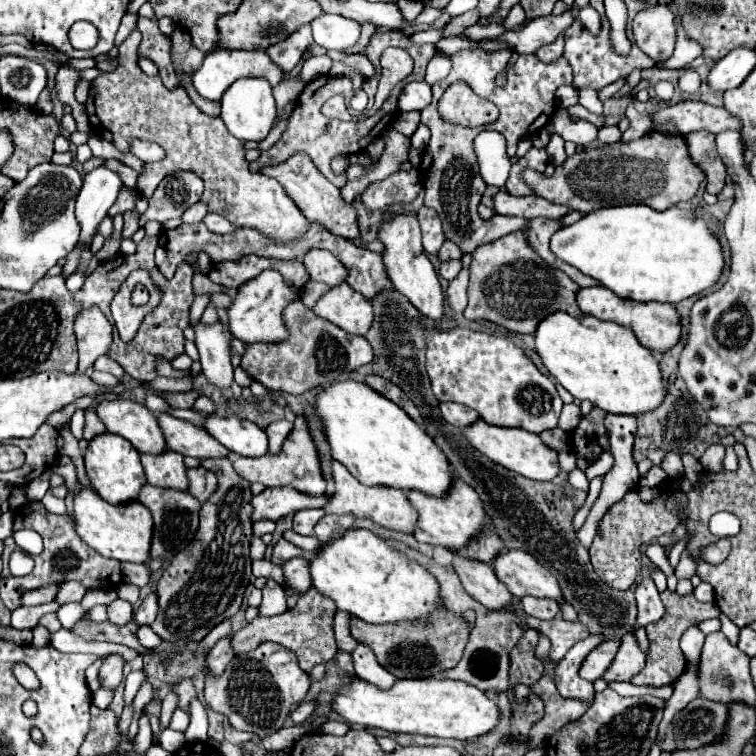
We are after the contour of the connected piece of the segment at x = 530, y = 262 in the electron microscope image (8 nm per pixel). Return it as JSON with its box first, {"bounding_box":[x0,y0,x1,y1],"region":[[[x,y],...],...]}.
{"bounding_box":[464,232,584,334],"region":[[[512,232],[472,252],[468,306],[464,316],[468,320],[494,322],[510,332],[534,334],[536,322],[556,310],[564,310],[572,316],[584,316],[576,304],[578,288],[580,286],[564,272],[542,262],[542,258],[528,246],[524,234]]]}

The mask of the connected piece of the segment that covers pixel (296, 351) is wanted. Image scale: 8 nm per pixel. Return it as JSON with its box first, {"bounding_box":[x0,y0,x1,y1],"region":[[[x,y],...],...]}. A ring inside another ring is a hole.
{"bounding_box":[242,299,372,396],"region":[[[300,299],[292,300],[284,308],[282,320],[288,330],[286,340],[272,344],[250,344],[242,354],[242,368],[248,372],[248,376],[252,376],[256,382],[262,382],[270,390],[298,396],[316,386],[334,382],[336,370],[350,372],[372,360],[372,346],[368,346],[364,336],[346,334],[346,330],[334,326],[326,318],[316,316]]]}

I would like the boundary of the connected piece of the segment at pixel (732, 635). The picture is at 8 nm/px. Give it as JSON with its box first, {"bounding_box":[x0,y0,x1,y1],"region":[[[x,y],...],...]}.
{"bounding_box":[720,614,740,646],"region":[[[720,614],[720,622],[722,622],[722,632],[724,632],[724,636],[734,644],[734,646],[738,646],[738,634],[740,634],[740,628],[738,626],[734,626],[732,622],[728,622],[728,618],[724,616],[724,614]]]}

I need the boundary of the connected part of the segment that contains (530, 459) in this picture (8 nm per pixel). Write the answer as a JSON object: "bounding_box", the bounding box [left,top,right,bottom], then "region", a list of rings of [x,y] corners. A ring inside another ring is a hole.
{"bounding_box":[462,420,558,482],"region":[[[476,420],[468,426],[464,426],[462,434],[472,448],[476,448],[484,456],[488,456],[492,462],[496,462],[496,464],[500,464],[500,466],[504,466],[504,468],[508,468],[520,476],[544,482],[544,480],[552,480],[558,474],[558,454],[554,450],[546,448],[542,444],[542,440],[532,432],[520,430],[520,428],[492,426],[484,420]]]}

